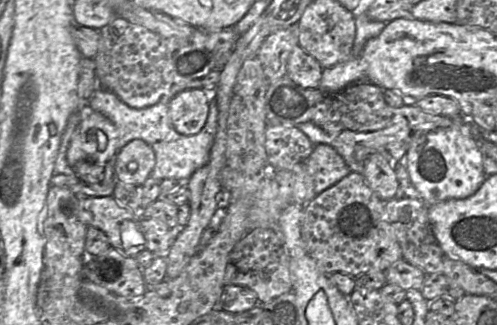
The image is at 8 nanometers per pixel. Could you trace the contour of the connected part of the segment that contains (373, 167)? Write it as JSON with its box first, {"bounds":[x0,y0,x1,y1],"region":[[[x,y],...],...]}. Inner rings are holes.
{"bounds":[363,155,399,201],"region":[[[374,155],[363,162],[363,177],[378,197],[387,201],[395,197],[399,182],[395,164],[384,155]]]}

